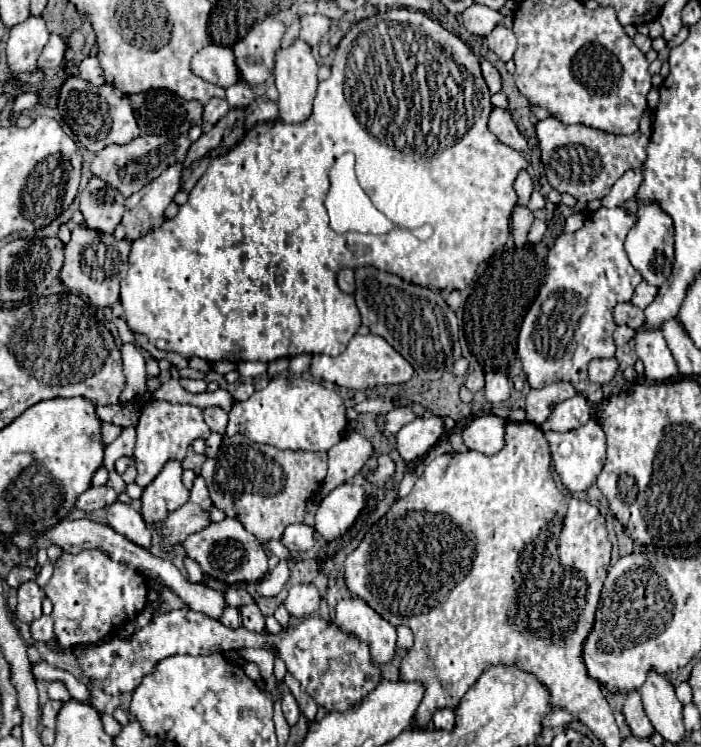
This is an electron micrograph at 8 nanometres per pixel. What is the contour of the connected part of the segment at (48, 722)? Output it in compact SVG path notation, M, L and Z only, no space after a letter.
M49 700L49 702L41 708L41 724L53 730L53 728L55 728L55 718L57 718L57 712L59 712L61 706L63 706L63 702L59 702L59 700Z

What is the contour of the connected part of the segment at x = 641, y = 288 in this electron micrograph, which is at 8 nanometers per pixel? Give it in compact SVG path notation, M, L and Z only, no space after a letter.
M641 282L641 284L635 288L635 294L633 294L633 298L631 298L631 304L639 306L639 308L647 308L647 306L653 302L655 294L657 294L657 288L655 288L655 286L651 286L651 284L647 284L647 282Z

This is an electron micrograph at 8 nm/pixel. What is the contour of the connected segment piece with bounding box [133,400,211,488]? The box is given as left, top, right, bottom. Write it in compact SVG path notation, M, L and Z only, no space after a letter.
M163 400L153 402L139 418L137 424L137 442L135 442L135 464L137 464L137 486L145 488L147 484L153 482L153 478L161 472L167 460L183 460L187 454L187 448L191 446L193 440L203 438L207 440L209 436L209 426L203 420L203 410L197 406L189 404L169 404Z

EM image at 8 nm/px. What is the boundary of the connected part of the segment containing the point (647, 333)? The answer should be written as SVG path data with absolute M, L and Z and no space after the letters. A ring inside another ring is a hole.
M641 328L635 334L637 354L641 362L645 364L645 378L663 382L669 378L675 378L679 374L677 362L661 334L661 330L647 330Z

